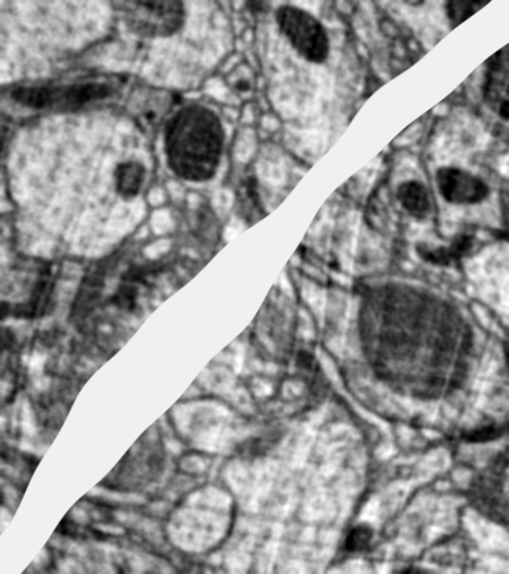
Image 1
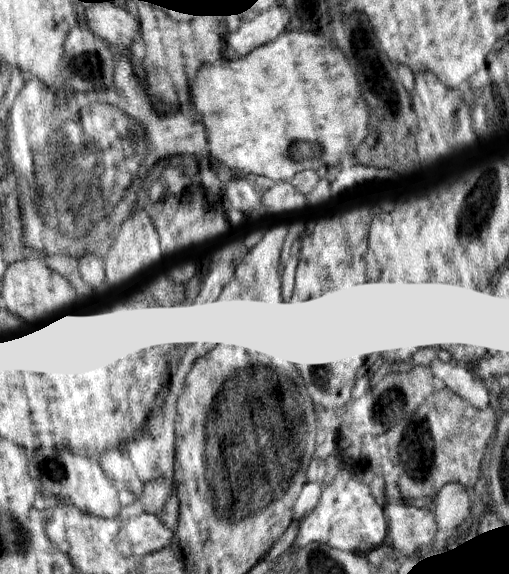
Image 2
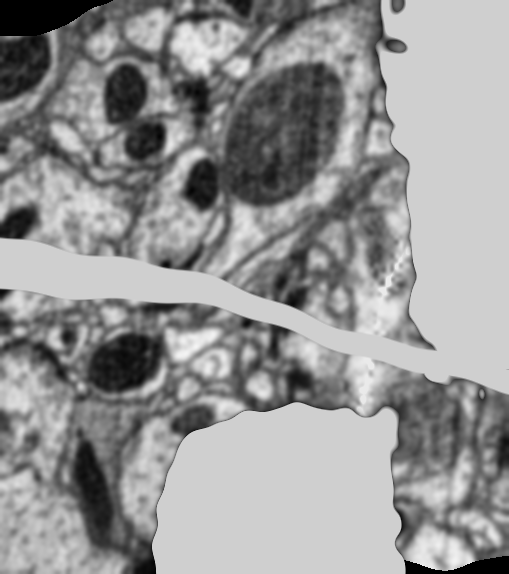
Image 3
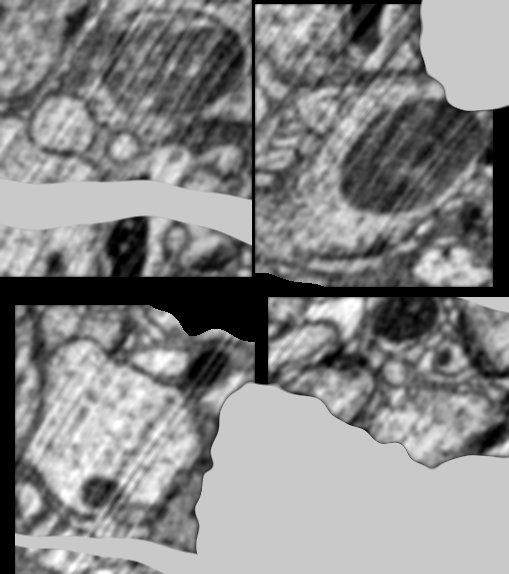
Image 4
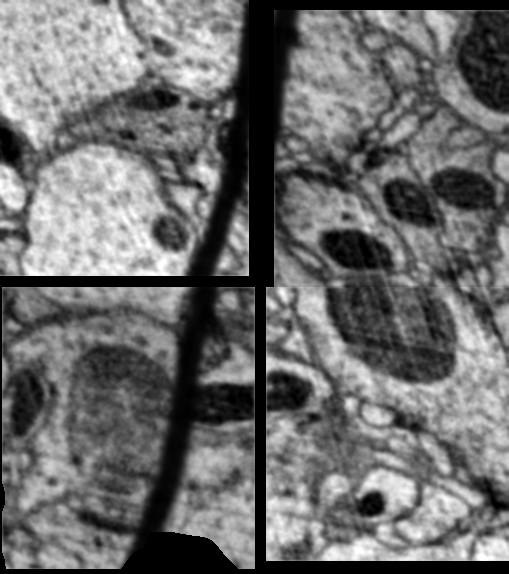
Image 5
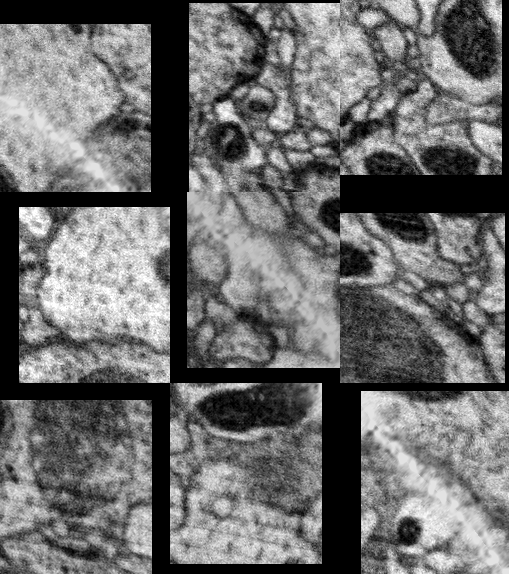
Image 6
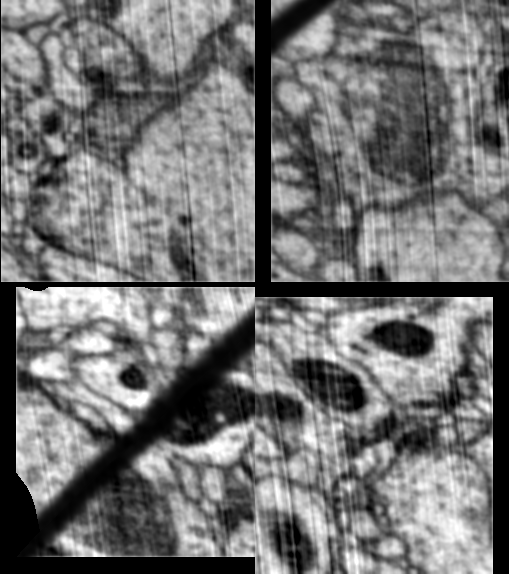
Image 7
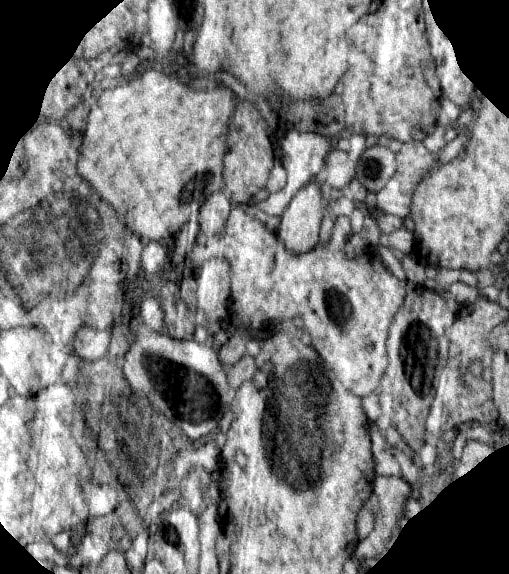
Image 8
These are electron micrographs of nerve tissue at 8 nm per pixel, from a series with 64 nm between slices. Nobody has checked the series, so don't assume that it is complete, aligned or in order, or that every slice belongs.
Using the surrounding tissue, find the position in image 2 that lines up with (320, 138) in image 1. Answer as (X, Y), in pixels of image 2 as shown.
(392, 256)

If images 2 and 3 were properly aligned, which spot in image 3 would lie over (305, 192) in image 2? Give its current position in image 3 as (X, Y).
(191, 377)

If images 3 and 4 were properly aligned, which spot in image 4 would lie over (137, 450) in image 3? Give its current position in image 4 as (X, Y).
(171, 489)

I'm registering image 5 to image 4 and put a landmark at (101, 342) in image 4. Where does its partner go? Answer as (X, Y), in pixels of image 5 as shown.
(20, 251)

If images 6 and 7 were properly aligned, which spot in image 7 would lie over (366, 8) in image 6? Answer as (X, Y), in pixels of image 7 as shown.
(399, 559)

